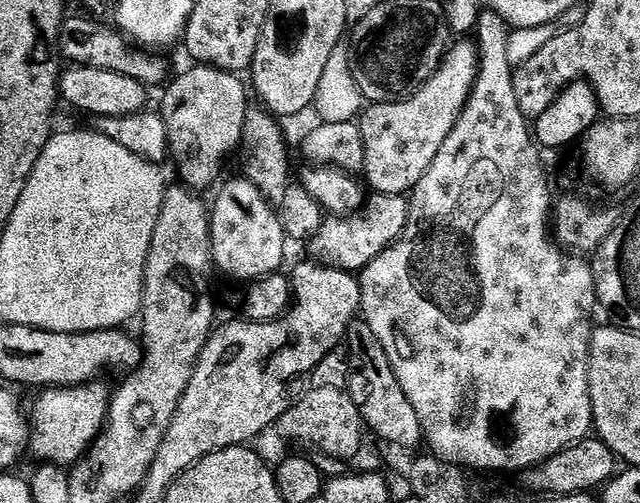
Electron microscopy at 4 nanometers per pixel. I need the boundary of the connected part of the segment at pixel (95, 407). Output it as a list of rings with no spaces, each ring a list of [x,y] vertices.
[[[94,381],[80,387],[55,387],[40,392],[37,404],[31,407],[31,451],[41,461],[60,465],[72,465],[88,450],[90,443],[100,432],[107,414],[107,403],[101,400],[100,382]]]

